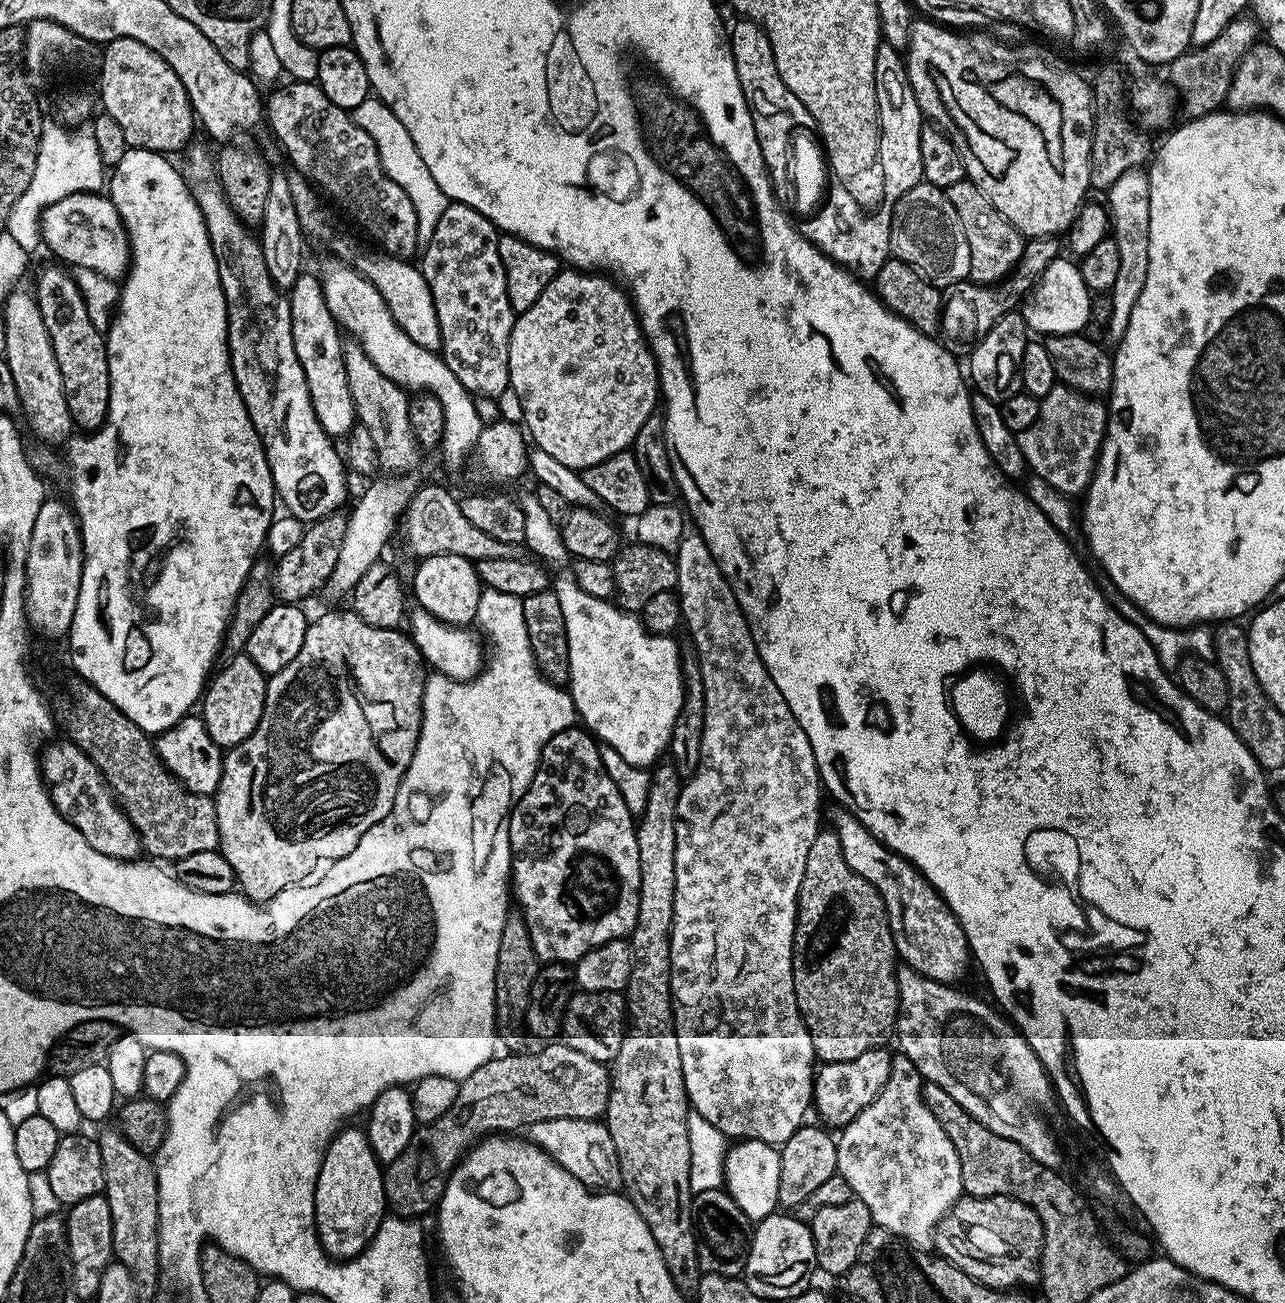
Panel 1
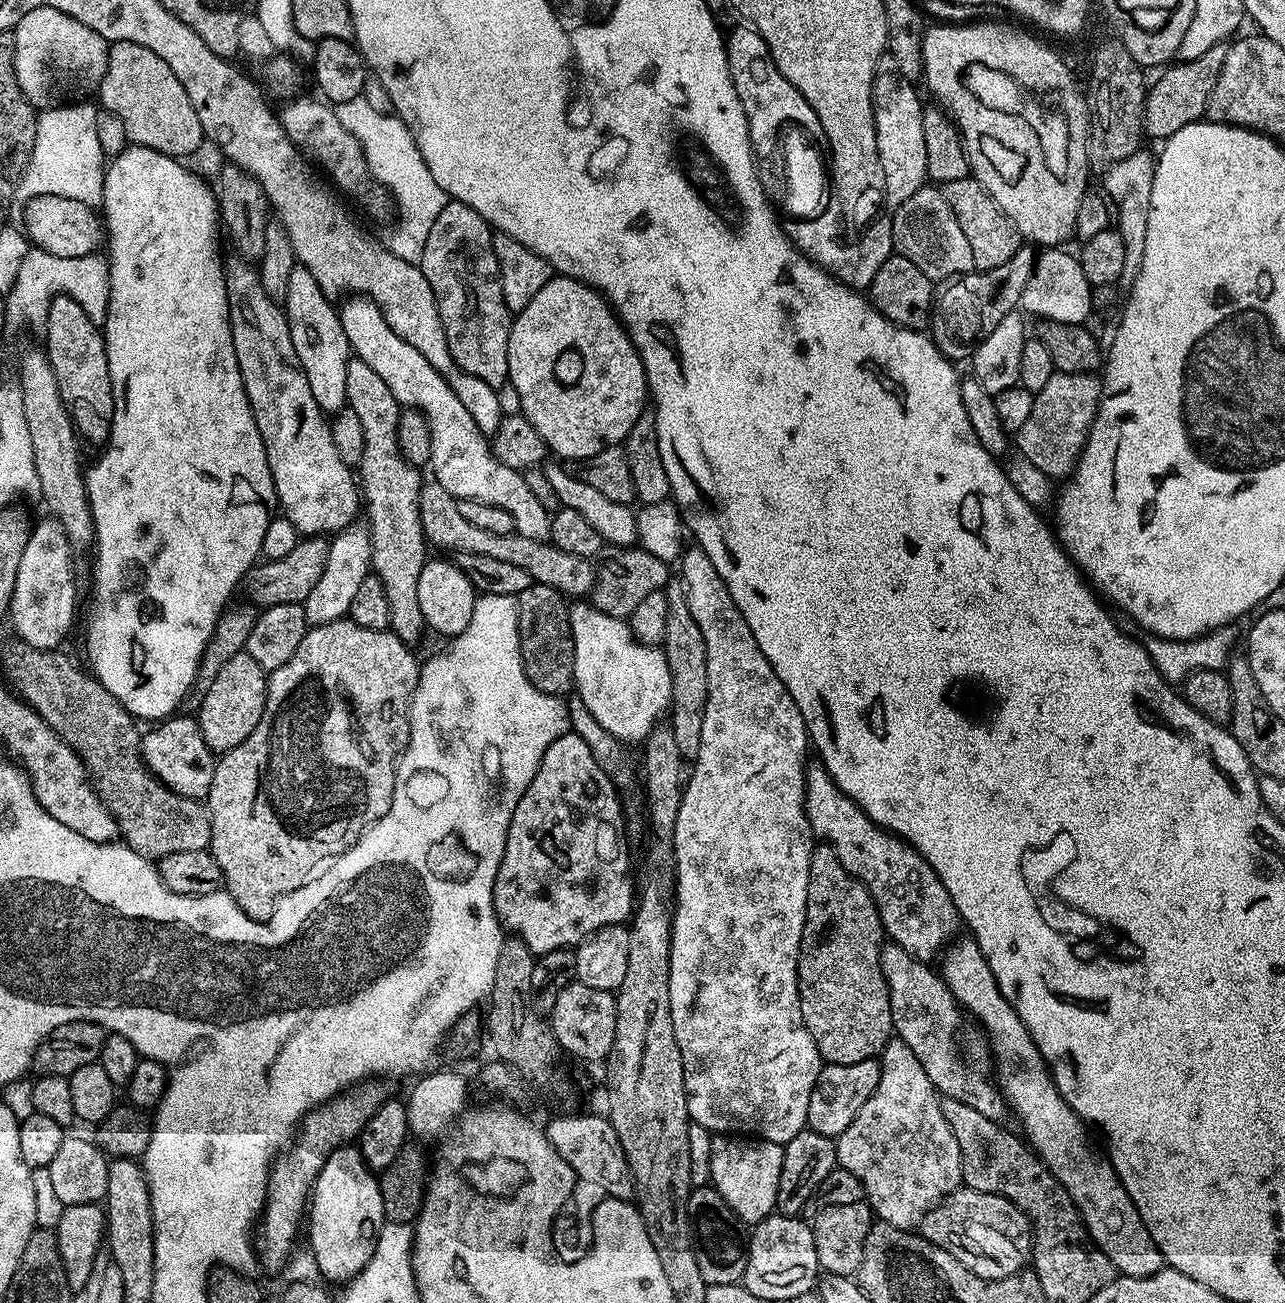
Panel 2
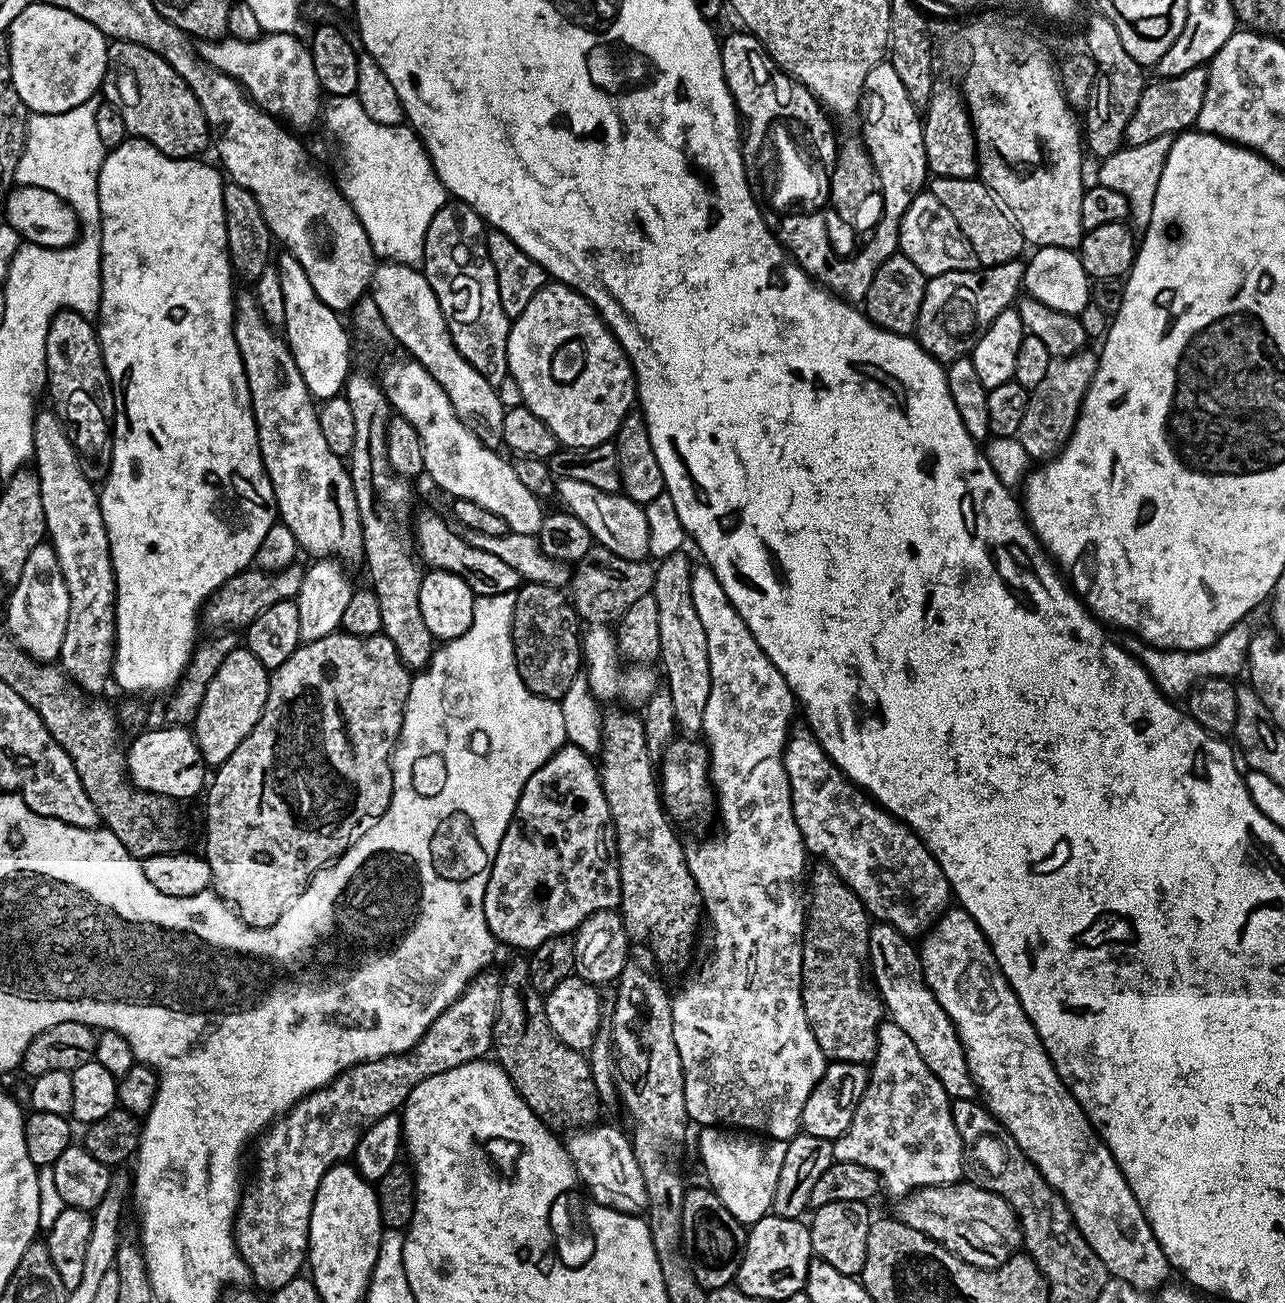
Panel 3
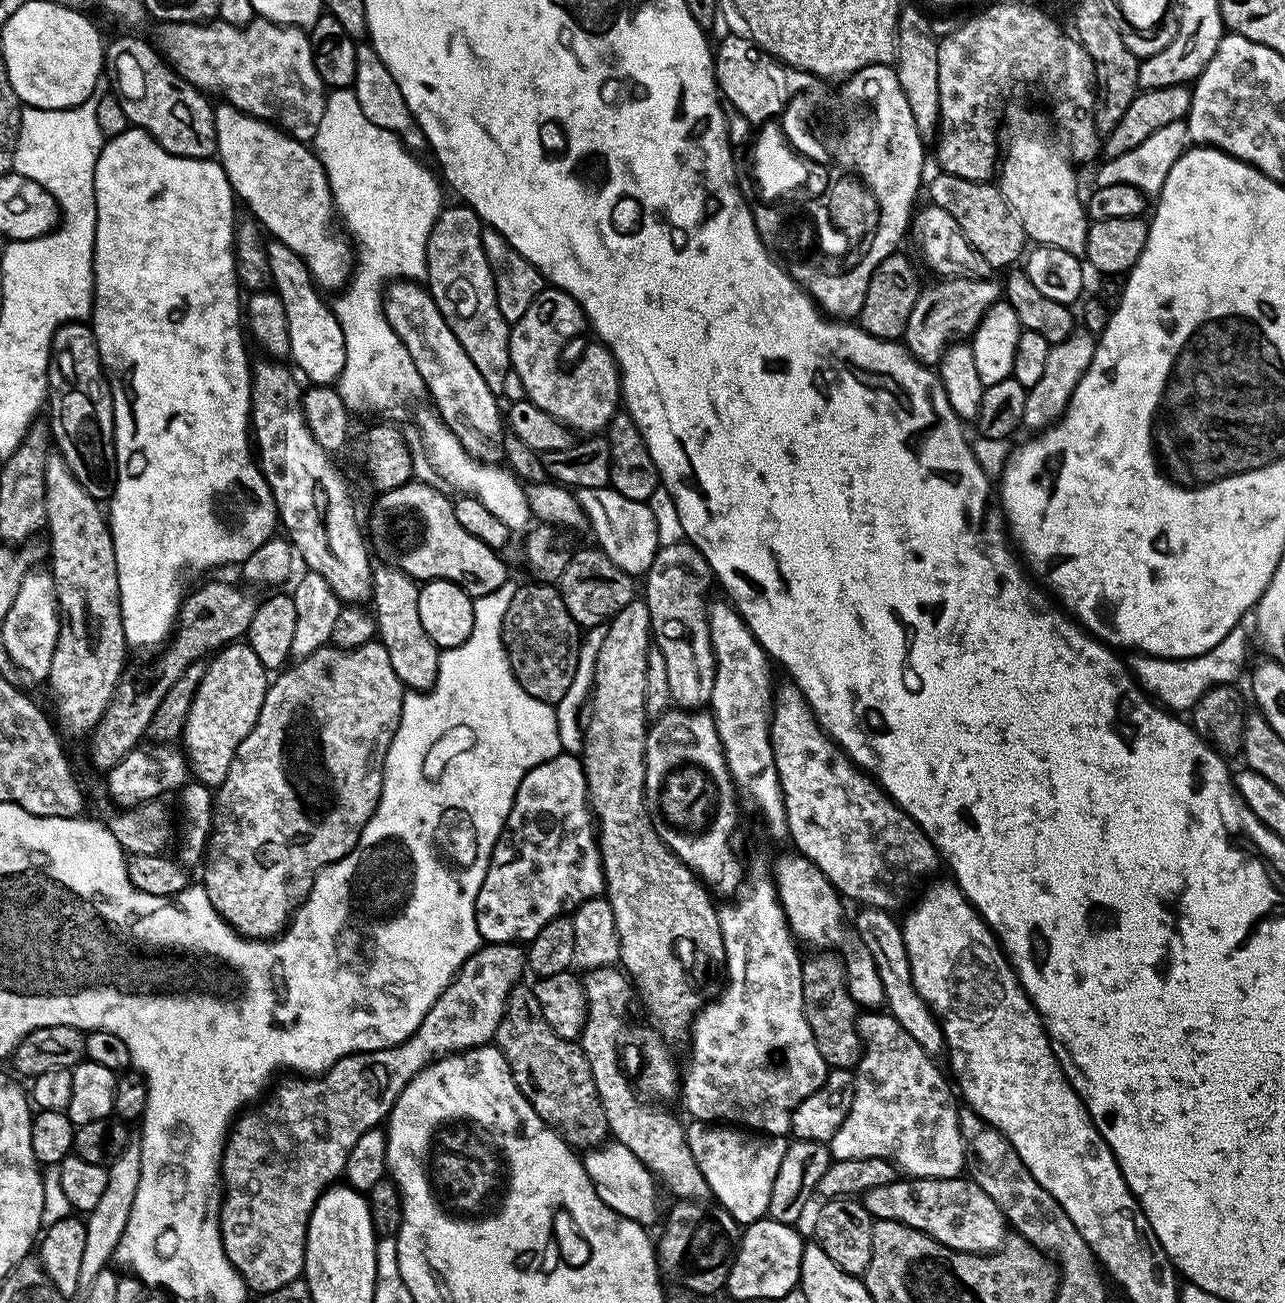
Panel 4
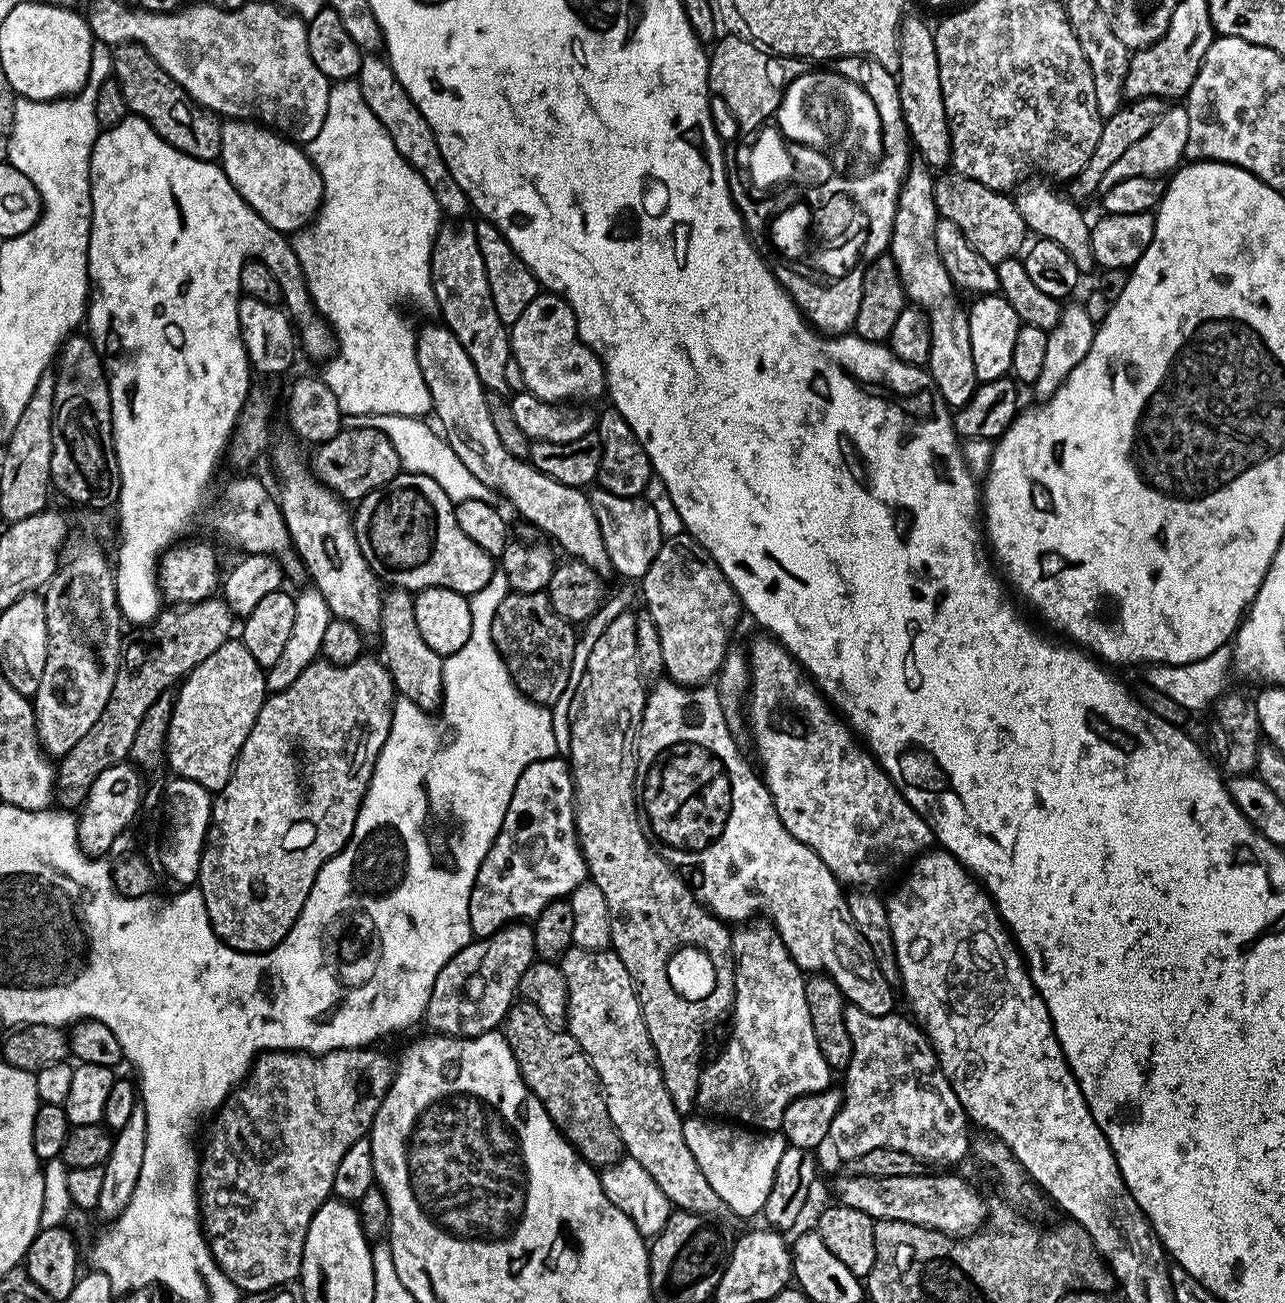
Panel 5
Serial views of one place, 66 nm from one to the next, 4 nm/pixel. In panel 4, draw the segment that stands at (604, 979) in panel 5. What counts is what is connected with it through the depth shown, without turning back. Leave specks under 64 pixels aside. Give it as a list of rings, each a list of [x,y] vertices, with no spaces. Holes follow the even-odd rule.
[[[616,966],[585,971],[582,979],[588,1013],[578,1043],[586,1054],[586,1062],[590,1062],[594,1086],[606,1110],[609,1133],[614,1137],[615,1143],[626,1146],[626,1150],[633,1152],[651,1170],[653,1176],[658,1178],[659,1183],[663,1187],[665,1184],[673,1192],[673,1197],[707,1201],[710,1196],[708,1183],[706,1178],[702,1178],[702,1170],[698,1170],[698,1162],[694,1162],[694,1154],[690,1154],[685,1125],[680,1125],[664,1109],[667,1107],[641,1099],[633,1081],[631,1084],[627,1074],[620,1069],[620,1035],[624,1032],[624,1019],[628,1016],[632,996],[634,1000],[632,981]]]

